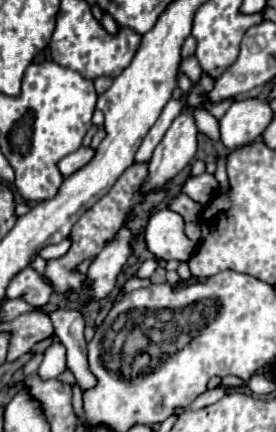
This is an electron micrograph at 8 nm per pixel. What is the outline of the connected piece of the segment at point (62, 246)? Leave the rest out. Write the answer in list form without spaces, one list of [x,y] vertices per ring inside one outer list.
[[[66,238],[66,240],[62,240],[62,242],[54,244],[54,246],[44,246],[40,252],[46,252],[46,258],[60,258],[60,256],[64,256],[68,252],[68,248],[70,248],[70,240]]]

